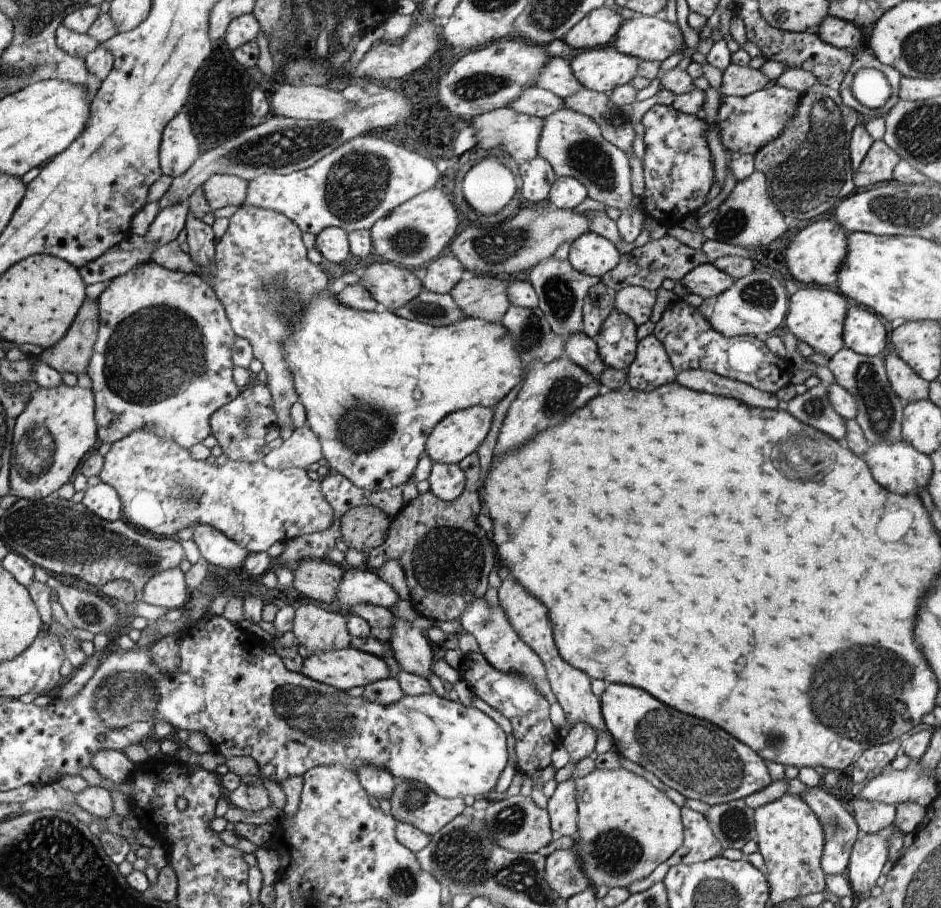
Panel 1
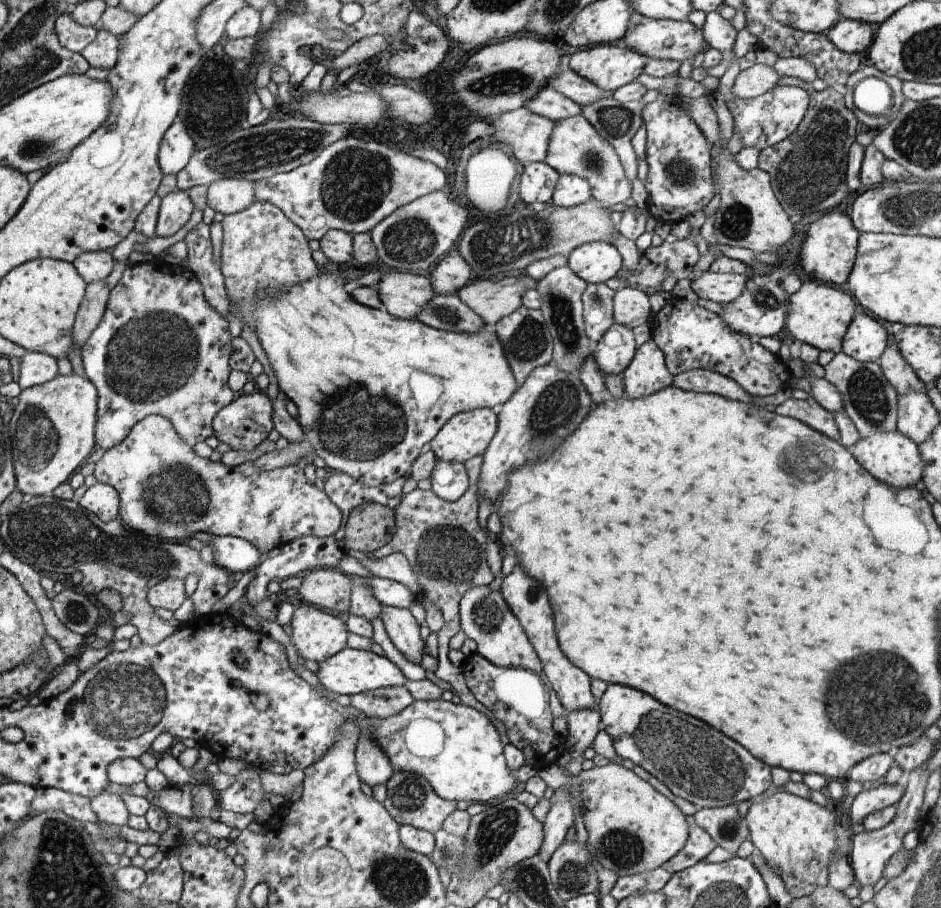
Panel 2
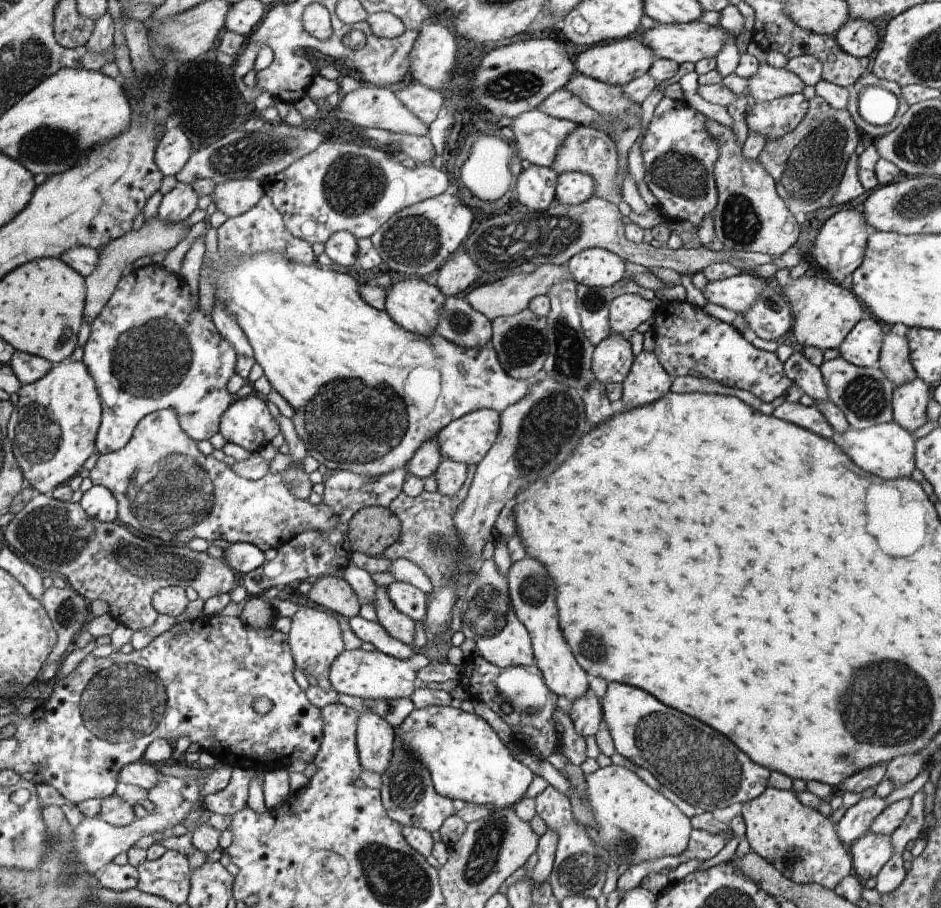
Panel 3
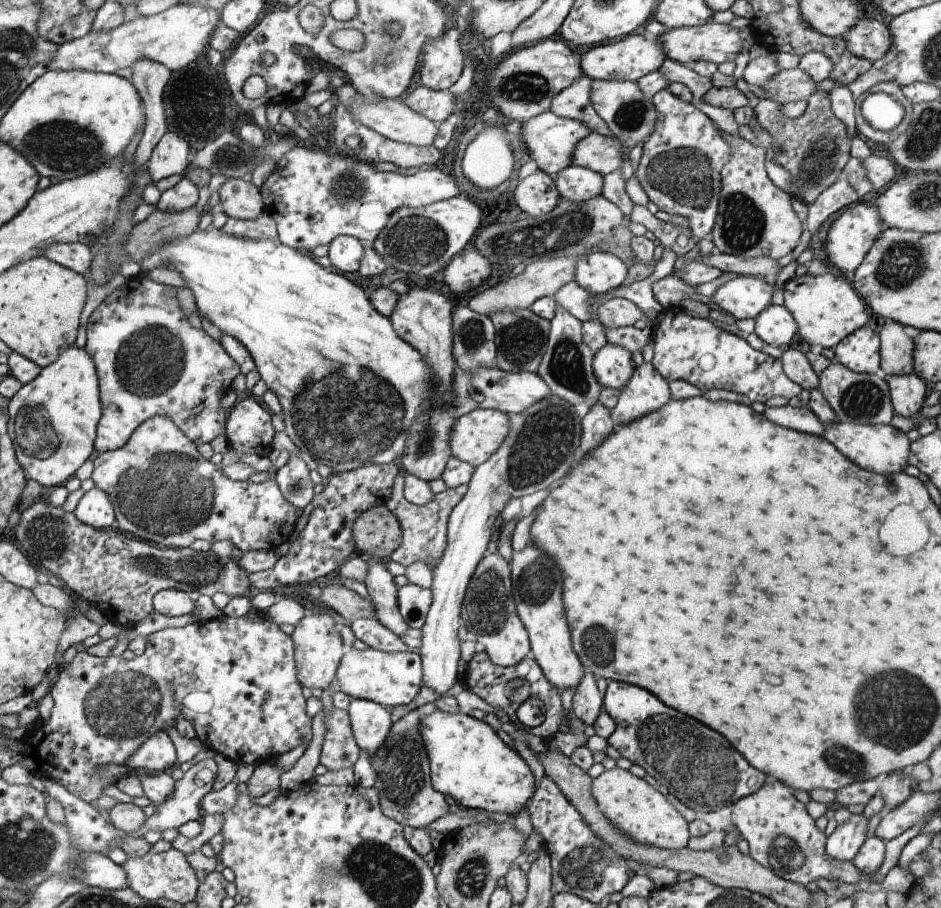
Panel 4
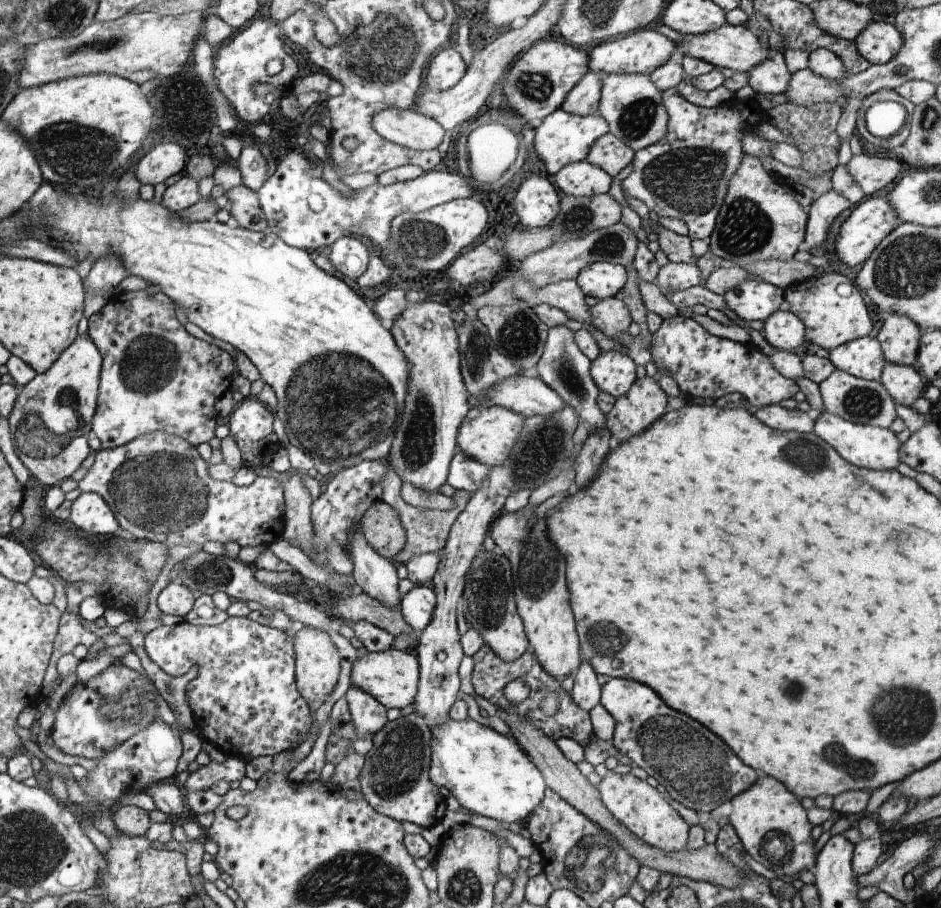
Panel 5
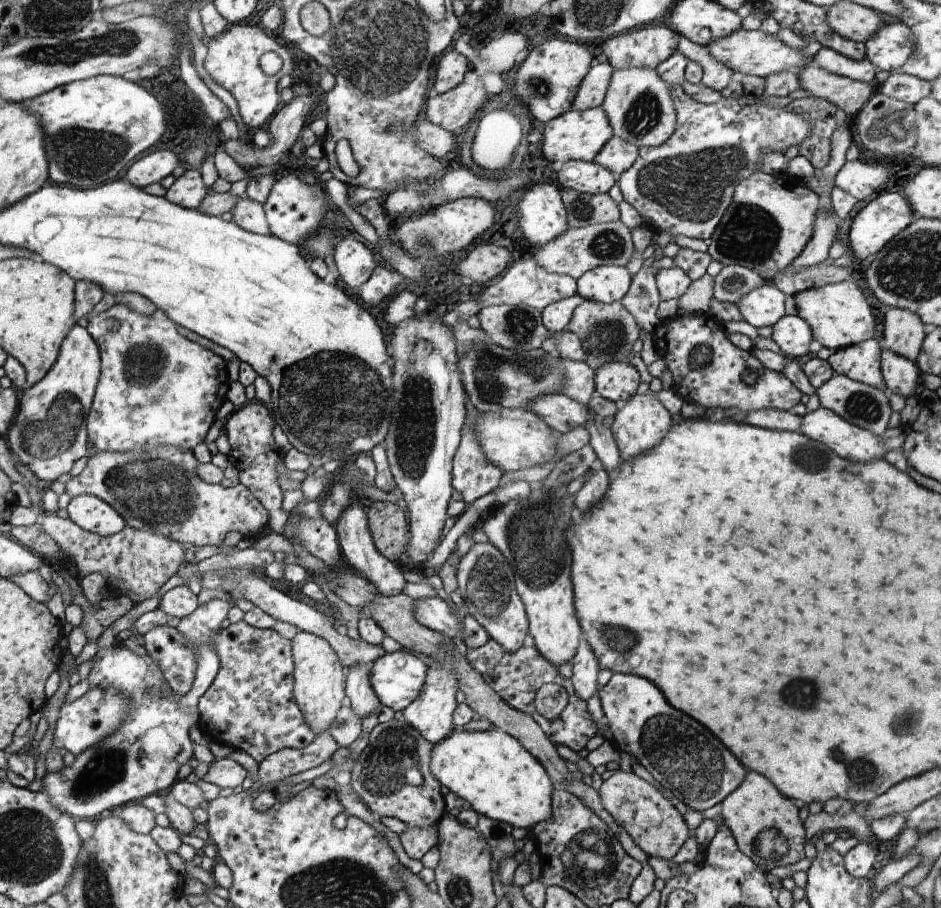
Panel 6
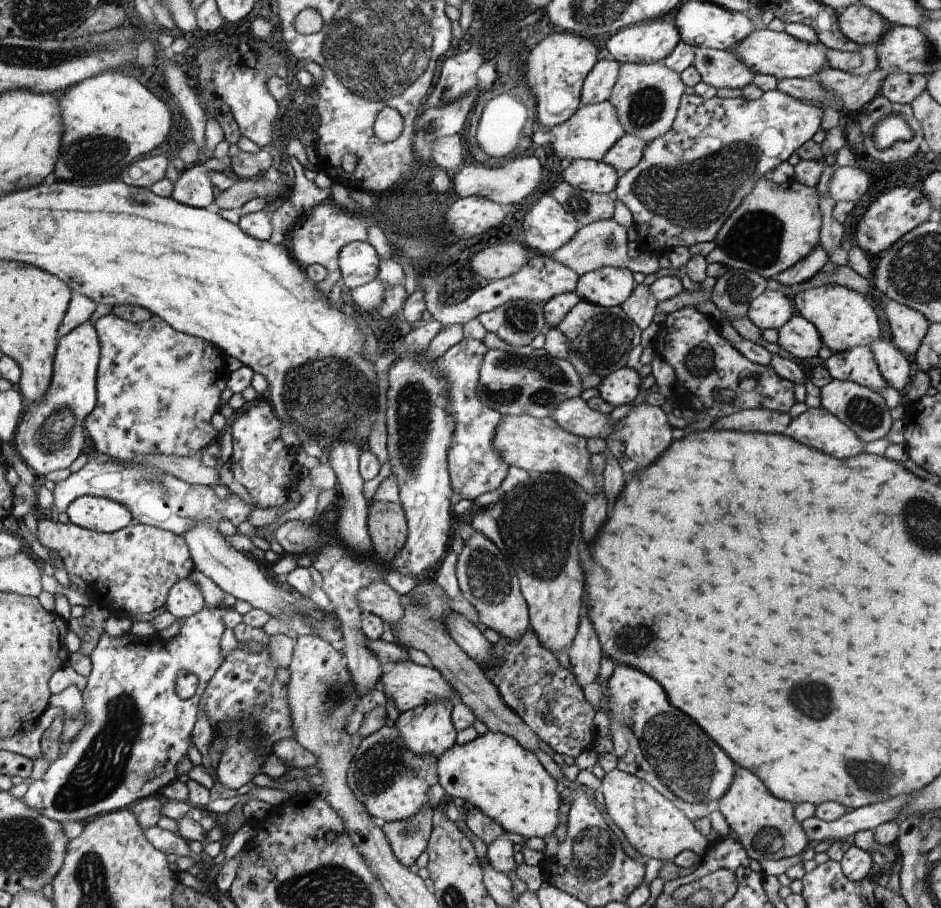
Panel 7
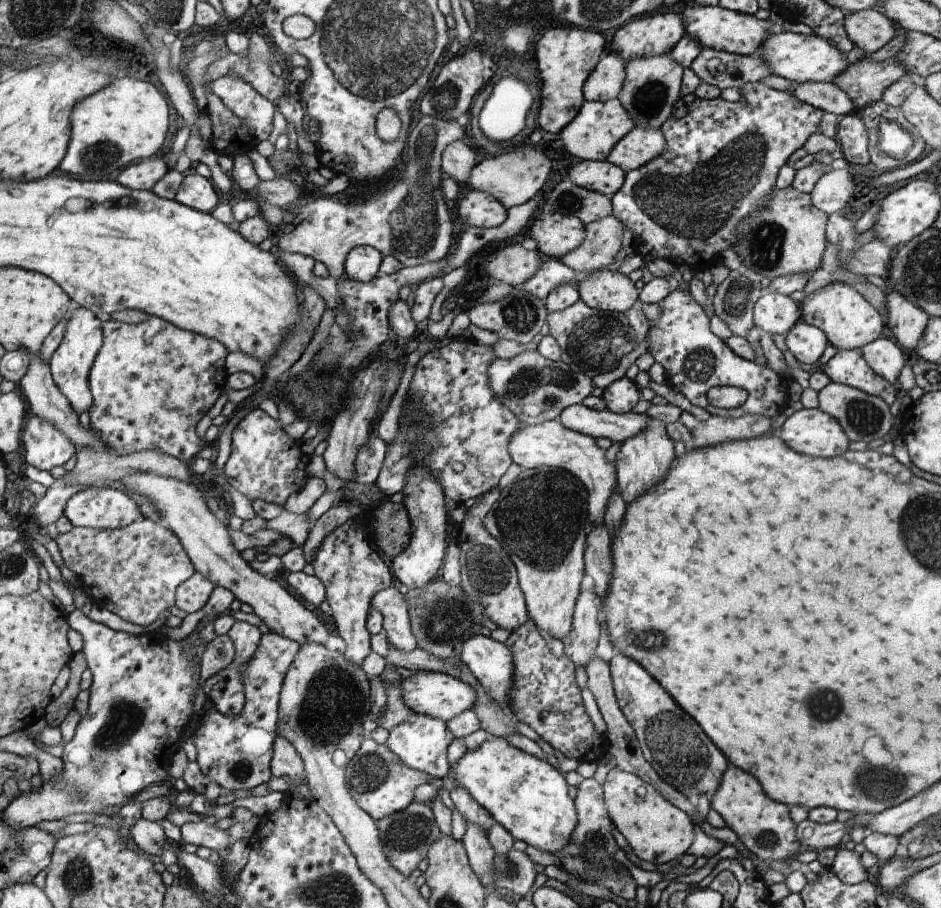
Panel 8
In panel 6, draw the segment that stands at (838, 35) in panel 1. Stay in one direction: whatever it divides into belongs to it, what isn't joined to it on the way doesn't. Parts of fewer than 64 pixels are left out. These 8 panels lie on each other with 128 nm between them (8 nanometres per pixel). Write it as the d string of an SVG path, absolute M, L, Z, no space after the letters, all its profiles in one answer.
M902 22L880 26L865 43L866 58L879 70L902 66L913 53L913 32Z

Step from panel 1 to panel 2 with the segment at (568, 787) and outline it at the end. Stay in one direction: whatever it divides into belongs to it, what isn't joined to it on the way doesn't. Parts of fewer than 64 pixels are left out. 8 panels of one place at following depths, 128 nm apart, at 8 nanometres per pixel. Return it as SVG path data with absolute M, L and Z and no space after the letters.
M555 790L550 802L551 806L544 821L545 839L542 842L542 854L539 854L547 864L565 840L568 830L575 826L574 808L570 803L570 794L566 790Z

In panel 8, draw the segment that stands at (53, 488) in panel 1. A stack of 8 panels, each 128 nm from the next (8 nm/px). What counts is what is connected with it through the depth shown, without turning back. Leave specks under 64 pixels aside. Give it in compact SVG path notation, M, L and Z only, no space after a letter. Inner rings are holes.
M76 309L67 322L64 338L60 346L53 352L49 365L53 379L61 393L70 400L77 414L89 412L93 408L93 393L89 386L89 372L93 368L93 360L103 343L102 321L91 310ZM29 415L21 434L21 454L25 465L52 470L66 464L76 452L73 440L54 423Z

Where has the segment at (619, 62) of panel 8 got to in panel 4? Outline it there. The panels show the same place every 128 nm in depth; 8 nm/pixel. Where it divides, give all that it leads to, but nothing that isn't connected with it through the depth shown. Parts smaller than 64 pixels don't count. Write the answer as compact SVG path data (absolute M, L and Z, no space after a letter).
M583 75L553 98L550 110L559 117L584 123L594 133L616 138L605 119L597 113L597 109L593 106L592 82L593 79Z

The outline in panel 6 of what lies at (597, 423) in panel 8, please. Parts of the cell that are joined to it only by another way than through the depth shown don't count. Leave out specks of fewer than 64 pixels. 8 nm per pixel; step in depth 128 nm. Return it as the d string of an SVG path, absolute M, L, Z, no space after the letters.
M561 392L542 395L538 397L532 405L528 405L526 409L536 413L550 428L554 429L557 434L571 431L576 426L585 427L587 420L592 417L590 416L590 410L588 410L588 408L582 406L582 404L578 404L578 402L568 398L568 396Z

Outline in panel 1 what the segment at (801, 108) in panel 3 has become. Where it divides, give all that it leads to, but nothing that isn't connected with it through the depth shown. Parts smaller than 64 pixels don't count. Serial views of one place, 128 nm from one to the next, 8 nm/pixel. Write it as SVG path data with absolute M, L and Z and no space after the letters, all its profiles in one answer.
M778 84L770 88L764 87L748 96L724 97L718 108L716 126L726 151L755 155L763 146L782 134L785 126L794 118L799 98L798 91L788 90Z

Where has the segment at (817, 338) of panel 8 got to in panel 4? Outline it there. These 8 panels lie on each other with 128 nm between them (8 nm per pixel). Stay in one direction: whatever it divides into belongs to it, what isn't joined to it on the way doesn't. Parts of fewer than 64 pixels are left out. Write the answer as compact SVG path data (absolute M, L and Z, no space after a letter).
M770 304L754 319L755 333L766 343L789 348L798 332L798 325L784 305Z

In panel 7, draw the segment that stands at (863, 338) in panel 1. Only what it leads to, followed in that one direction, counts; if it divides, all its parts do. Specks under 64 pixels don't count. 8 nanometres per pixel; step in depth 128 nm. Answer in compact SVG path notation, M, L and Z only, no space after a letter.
M871 345L832 353L825 360L825 366L832 379L852 381L881 394L890 409L904 402L899 390L890 386L881 375Z

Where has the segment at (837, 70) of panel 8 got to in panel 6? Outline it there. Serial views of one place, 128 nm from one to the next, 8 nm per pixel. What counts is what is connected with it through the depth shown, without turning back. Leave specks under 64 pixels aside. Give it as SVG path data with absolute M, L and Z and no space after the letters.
M740 28L738 32L729 34L722 40L714 41L706 46L709 55L718 62L730 67L733 72L741 72L743 75L756 75L765 77L770 73L778 71L792 70L794 73L800 72L812 59L806 59L801 50L795 50L786 46L778 39L777 34L770 35L762 30L745 30Z

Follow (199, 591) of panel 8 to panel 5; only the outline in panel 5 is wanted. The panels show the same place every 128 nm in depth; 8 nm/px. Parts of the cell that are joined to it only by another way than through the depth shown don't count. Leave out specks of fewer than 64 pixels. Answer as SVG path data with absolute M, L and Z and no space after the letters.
M178 581L170 583L160 592L157 604L164 616L171 617L173 621L184 620L196 600L193 591Z

